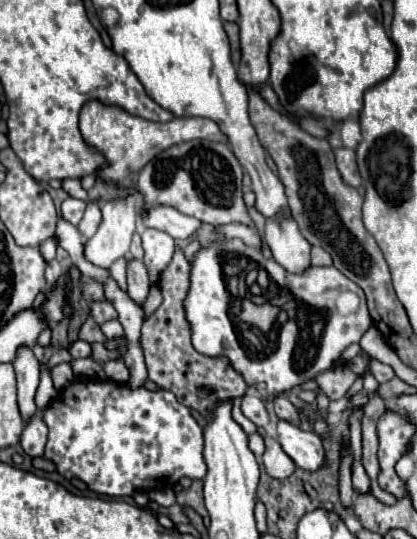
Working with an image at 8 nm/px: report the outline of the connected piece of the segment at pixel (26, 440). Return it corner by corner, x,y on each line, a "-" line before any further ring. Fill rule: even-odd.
35,412
25,422
25,428
21,434
21,446
31,458
35,458
35,456
43,456
45,444
47,444
47,426
45,426
41,414

